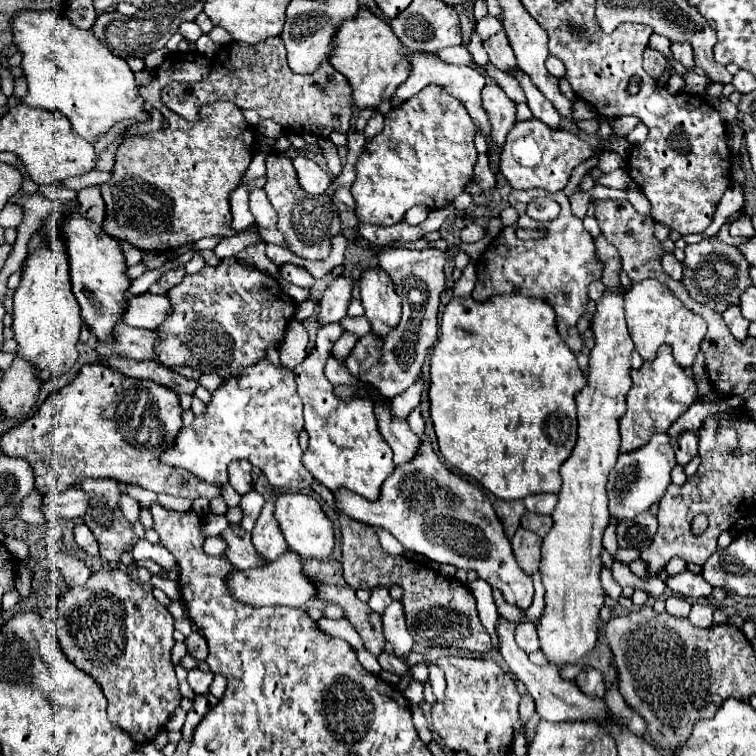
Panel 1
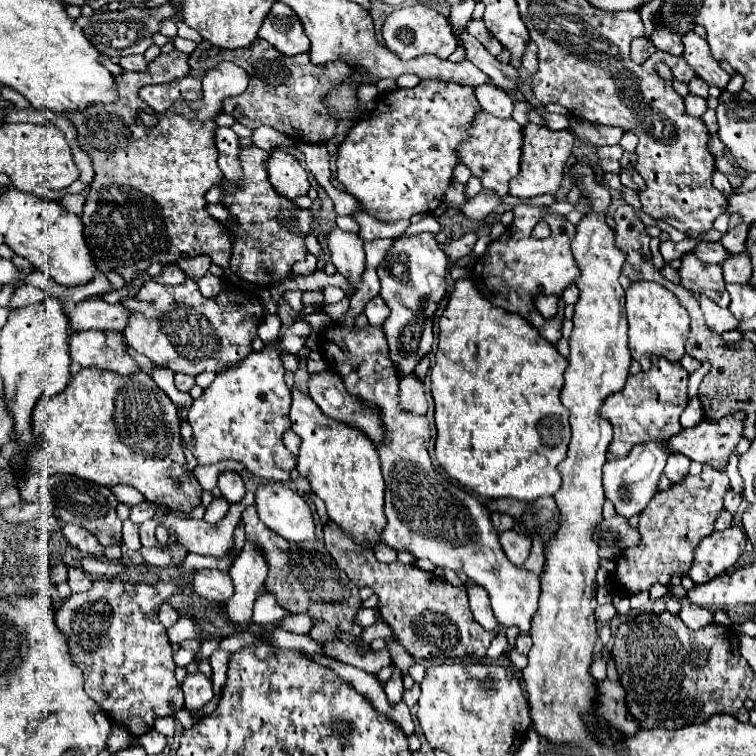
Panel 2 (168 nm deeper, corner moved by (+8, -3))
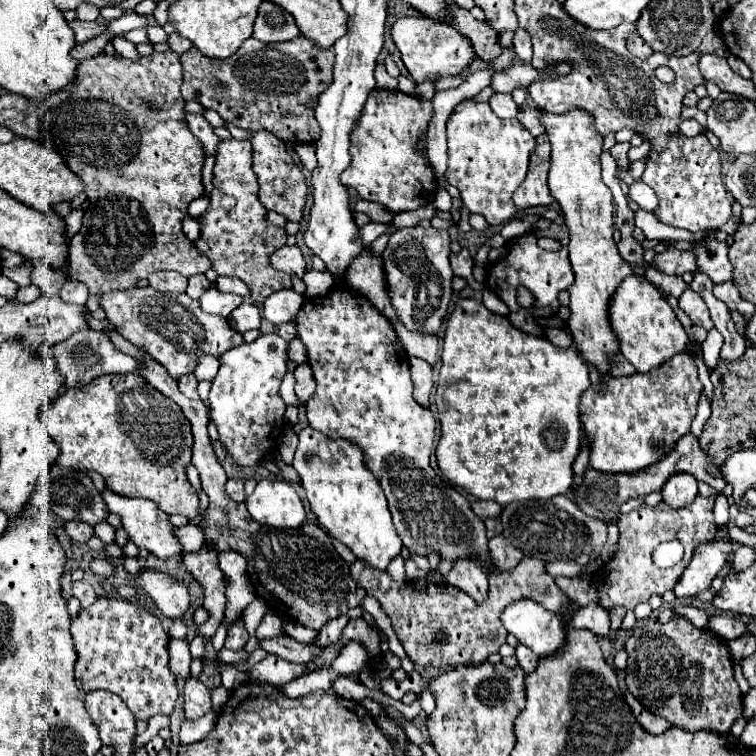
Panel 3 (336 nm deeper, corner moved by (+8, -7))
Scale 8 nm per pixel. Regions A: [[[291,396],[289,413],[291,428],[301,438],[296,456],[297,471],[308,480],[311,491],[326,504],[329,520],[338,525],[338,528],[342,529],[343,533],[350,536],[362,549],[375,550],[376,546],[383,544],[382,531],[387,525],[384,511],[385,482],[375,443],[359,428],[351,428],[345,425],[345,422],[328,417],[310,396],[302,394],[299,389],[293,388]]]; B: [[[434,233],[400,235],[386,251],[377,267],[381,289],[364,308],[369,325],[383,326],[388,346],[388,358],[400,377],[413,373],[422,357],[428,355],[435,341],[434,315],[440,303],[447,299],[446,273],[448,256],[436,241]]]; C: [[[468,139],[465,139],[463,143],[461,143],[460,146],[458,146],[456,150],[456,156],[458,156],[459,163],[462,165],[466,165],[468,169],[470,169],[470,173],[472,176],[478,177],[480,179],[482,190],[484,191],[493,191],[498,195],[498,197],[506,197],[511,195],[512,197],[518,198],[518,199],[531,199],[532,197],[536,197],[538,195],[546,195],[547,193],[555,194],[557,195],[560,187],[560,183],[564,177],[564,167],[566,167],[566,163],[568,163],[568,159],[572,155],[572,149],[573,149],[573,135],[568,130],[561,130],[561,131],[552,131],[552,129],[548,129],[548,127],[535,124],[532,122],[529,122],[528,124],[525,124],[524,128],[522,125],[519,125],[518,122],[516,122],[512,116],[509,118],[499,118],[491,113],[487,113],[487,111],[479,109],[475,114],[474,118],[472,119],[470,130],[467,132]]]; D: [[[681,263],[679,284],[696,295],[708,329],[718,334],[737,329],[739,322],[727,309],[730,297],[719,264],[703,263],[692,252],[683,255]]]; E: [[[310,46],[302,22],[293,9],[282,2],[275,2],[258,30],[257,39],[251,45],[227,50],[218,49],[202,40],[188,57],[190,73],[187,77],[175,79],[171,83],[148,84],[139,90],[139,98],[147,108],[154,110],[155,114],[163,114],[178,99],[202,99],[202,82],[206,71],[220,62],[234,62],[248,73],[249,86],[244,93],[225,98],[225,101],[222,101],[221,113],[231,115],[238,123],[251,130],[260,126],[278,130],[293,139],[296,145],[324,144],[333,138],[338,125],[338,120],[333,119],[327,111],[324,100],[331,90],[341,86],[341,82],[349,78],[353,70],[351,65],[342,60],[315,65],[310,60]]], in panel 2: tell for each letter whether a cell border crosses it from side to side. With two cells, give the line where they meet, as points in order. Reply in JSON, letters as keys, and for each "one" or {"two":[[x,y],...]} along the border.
{"A":"one","B":{"two":[[379,293],[379,296],[390,311],[383,325]]},"C":{"two":[[523,128],[519,172],[508,183],[509,193]]},"D":{"two":[[696,295],[698,293],[704,294],[720,306],[726,308]]},"E":{"two":[[258,37],[263,38],[286,55],[298,54],[304,51],[308,52]]}}

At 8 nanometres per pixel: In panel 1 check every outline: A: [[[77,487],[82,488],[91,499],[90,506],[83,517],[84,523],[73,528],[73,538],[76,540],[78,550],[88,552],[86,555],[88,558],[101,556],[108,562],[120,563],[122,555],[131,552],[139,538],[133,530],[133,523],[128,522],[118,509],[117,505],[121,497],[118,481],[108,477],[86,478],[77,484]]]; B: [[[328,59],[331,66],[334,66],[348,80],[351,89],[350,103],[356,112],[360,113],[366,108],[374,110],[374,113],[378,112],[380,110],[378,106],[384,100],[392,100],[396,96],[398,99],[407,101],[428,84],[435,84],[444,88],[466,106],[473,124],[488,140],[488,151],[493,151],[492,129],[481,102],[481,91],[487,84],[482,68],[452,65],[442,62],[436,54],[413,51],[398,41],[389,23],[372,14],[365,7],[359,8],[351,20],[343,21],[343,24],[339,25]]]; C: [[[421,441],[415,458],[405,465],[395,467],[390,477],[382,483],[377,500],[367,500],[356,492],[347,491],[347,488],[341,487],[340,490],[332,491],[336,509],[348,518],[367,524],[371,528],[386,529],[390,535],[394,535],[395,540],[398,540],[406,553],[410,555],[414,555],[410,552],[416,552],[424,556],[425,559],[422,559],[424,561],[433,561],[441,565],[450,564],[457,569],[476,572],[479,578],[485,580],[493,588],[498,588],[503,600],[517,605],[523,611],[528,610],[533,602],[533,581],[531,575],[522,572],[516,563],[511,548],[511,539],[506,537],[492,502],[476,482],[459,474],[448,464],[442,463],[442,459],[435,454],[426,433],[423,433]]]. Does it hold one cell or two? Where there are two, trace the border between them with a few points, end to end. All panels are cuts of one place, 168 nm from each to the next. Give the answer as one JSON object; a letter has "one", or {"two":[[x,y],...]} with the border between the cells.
{"A":{"two":[[85,522],[85,525],[97,542],[99,555]]},"B":{"two":[[412,50],[405,57],[410,67],[409,76],[395,90],[395,95]]},"C":"one"}

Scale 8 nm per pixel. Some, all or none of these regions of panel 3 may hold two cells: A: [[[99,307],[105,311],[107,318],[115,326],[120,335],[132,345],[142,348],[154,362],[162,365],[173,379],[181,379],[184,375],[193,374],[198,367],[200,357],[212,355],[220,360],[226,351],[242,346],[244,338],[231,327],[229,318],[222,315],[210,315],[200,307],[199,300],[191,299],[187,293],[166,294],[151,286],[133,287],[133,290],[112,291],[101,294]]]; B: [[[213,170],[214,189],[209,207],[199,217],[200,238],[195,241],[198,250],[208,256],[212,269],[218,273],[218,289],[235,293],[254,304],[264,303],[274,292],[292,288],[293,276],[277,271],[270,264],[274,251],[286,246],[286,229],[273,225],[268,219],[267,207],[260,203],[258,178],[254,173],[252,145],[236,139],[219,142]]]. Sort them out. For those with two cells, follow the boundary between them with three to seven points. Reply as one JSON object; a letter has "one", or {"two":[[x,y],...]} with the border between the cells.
{"A":"one","B":{"two":[[218,276],[224,274],[239,278],[248,287],[251,294],[250,299]]}}

